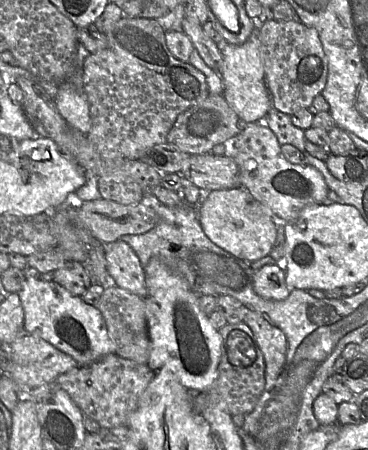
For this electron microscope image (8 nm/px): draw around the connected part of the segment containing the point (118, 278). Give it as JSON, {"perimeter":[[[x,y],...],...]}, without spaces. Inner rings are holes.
{"perimeter":[[[119,239],[105,244],[104,252],[111,283],[146,298],[144,269],[134,250]]]}

